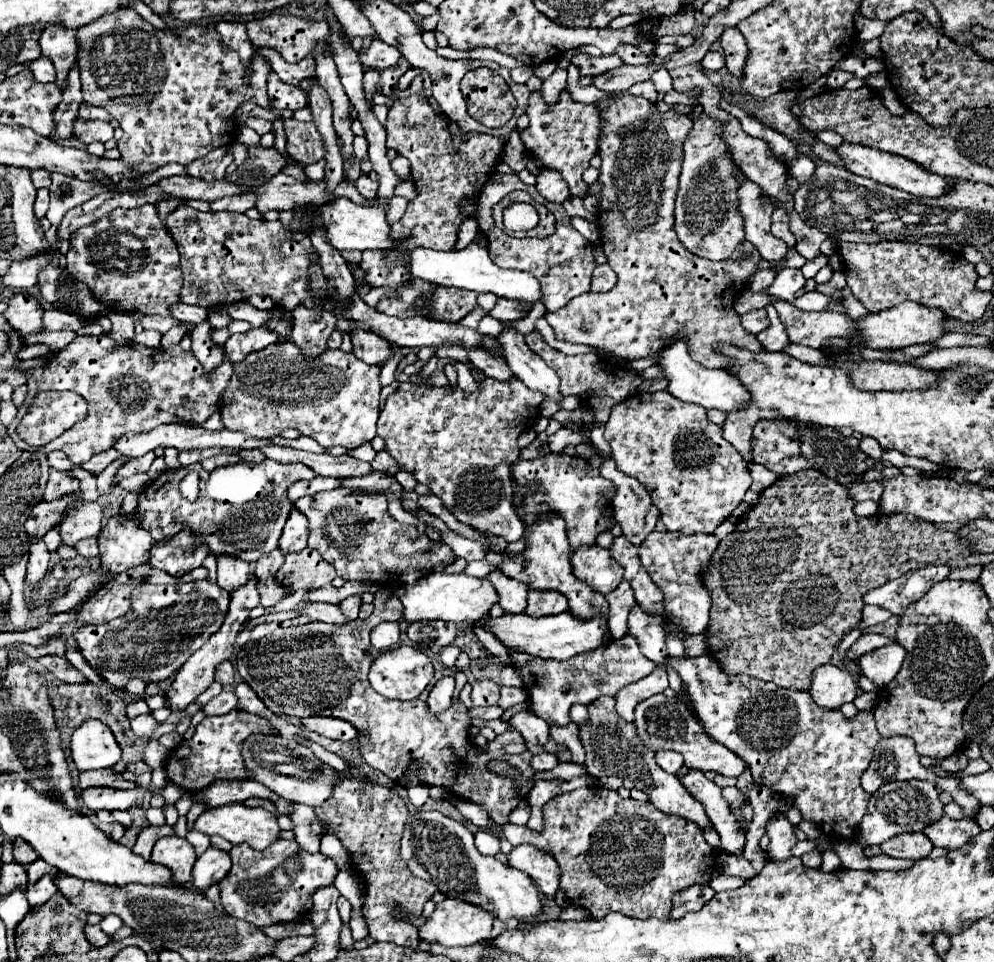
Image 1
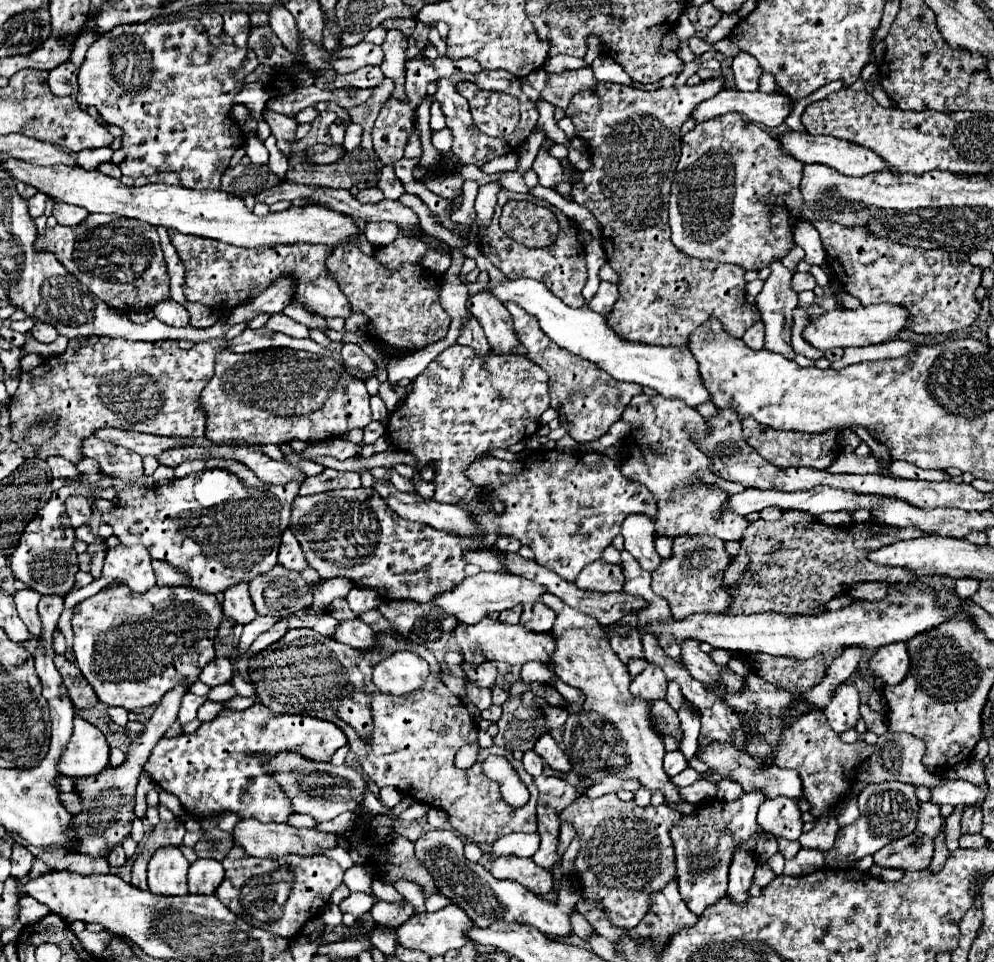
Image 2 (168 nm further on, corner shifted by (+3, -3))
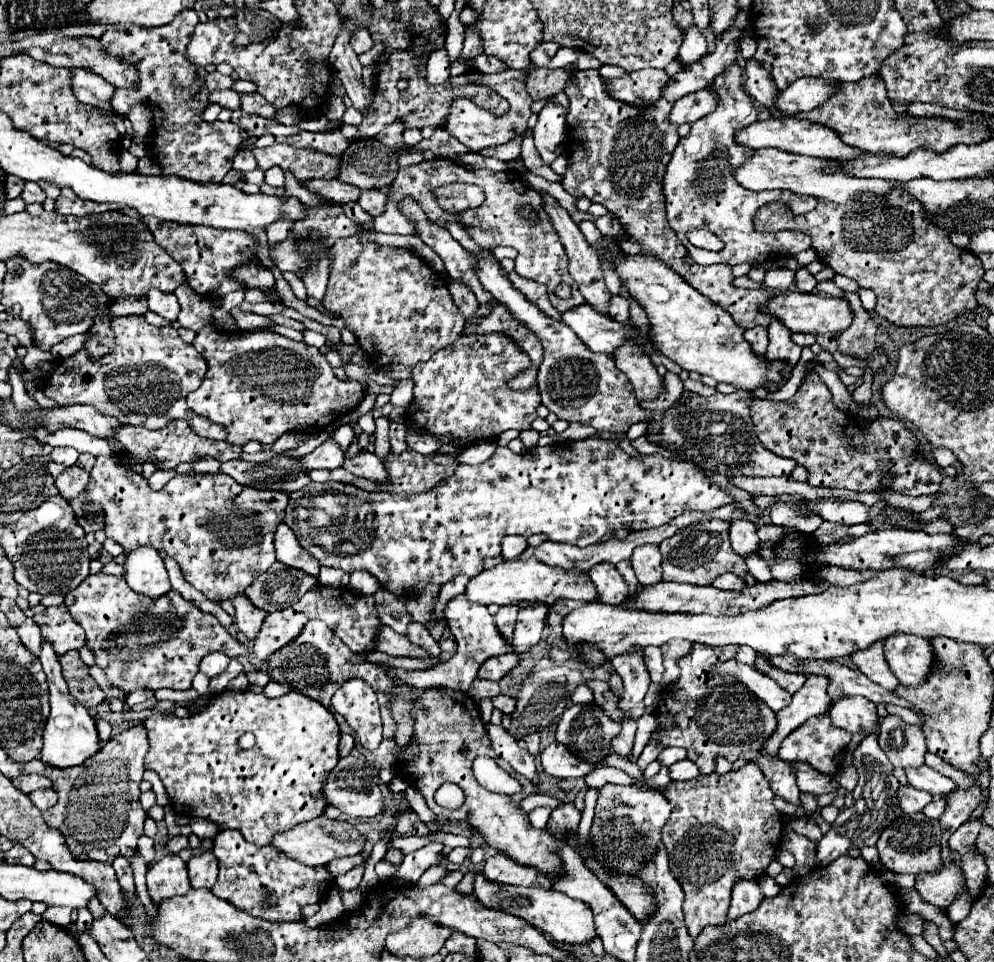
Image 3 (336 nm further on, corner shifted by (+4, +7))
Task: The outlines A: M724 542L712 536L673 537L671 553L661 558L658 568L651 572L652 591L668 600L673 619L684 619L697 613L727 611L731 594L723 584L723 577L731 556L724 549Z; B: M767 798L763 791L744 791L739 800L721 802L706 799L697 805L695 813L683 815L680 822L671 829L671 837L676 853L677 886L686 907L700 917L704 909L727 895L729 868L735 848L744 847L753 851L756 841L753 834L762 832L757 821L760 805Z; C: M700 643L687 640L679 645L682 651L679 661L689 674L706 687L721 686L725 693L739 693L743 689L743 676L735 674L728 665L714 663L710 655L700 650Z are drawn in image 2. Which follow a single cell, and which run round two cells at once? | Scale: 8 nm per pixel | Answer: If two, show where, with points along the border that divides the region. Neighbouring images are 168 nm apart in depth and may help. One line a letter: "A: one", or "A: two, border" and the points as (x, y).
A: one
B: one
C: one

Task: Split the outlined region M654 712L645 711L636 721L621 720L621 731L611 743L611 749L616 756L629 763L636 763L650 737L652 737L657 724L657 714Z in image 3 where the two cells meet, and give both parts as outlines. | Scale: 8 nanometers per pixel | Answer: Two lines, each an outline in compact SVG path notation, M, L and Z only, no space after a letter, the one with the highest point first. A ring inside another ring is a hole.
M645 711L645 713L638 718L637 722L637 732L635 732L635 742L633 746L633 754L629 758L625 759L629 763L636 763L644 747L647 745L652 733L654 732L656 726L657 714L655 711Z
M621 720L621 731L615 736L611 743L611 749L616 756L627 759L633 754L633 744L635 742L635 732L637 732L637 722L635 720Z

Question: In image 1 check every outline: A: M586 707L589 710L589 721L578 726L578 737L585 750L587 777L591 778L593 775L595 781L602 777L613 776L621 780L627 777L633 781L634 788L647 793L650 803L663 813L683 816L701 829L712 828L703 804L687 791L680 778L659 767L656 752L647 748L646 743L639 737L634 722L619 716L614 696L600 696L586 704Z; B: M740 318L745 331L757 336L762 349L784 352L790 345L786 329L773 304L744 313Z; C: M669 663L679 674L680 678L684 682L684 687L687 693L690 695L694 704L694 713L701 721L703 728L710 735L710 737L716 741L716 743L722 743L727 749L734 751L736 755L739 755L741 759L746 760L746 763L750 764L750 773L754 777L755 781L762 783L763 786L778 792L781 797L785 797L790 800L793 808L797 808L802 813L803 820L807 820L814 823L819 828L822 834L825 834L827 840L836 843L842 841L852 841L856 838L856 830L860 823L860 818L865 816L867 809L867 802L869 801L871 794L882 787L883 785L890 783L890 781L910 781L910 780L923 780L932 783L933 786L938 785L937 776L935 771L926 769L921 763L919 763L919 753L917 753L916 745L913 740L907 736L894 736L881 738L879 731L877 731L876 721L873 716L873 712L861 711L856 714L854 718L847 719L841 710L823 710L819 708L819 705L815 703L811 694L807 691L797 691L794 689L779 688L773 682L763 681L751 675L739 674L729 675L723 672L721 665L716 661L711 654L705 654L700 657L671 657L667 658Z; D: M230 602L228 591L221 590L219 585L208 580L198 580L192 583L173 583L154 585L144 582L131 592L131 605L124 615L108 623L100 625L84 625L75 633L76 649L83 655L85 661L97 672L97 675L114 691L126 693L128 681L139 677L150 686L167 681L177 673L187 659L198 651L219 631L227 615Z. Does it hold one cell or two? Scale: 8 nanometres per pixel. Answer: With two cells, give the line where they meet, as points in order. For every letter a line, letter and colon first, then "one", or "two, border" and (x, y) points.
A: one
B: two, border (764, 308), (769, 323), (765, 330), (756, 335)
C: two, border (882, 738), (874, 746), (872, 757), (859, 777), (862, 788), (870, 794)
D: one

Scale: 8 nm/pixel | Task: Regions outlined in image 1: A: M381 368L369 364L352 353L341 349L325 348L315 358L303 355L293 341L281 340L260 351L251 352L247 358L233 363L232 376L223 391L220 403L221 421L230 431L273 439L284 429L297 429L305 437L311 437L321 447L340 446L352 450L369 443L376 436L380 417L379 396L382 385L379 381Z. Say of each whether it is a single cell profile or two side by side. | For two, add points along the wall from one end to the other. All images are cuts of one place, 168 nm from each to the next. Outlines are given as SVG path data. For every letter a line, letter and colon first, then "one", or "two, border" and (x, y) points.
A: one

